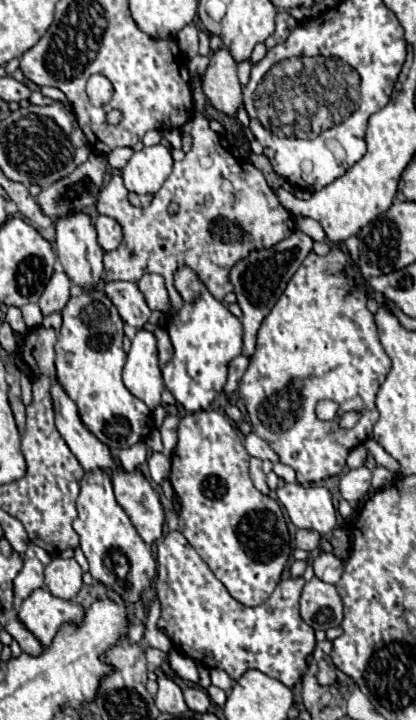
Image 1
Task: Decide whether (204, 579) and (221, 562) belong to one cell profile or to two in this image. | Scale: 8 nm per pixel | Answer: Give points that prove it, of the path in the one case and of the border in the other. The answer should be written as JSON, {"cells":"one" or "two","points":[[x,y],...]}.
{"cells":"two","points":[[188,540],[194,547],[194,550],[202,557],[202,560],[208,564],[214,576],[224,584],[230,596],[238,602]]}

